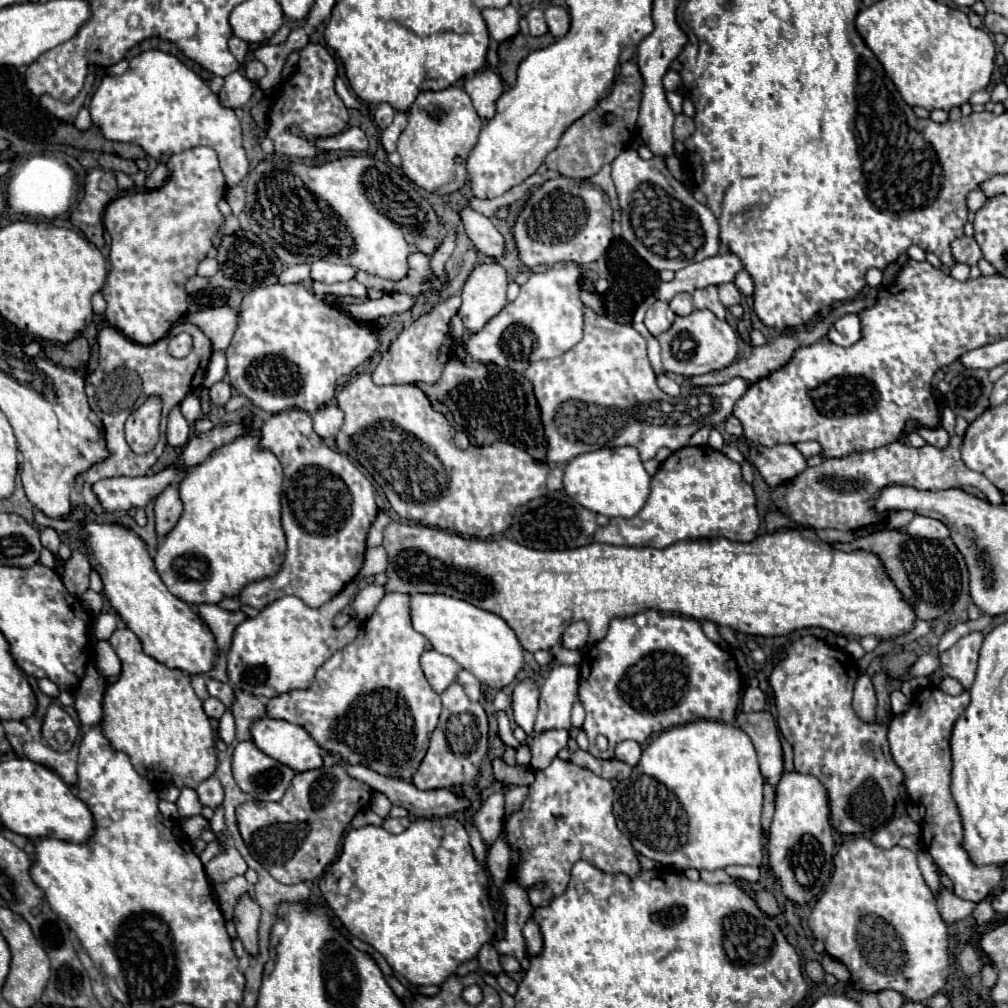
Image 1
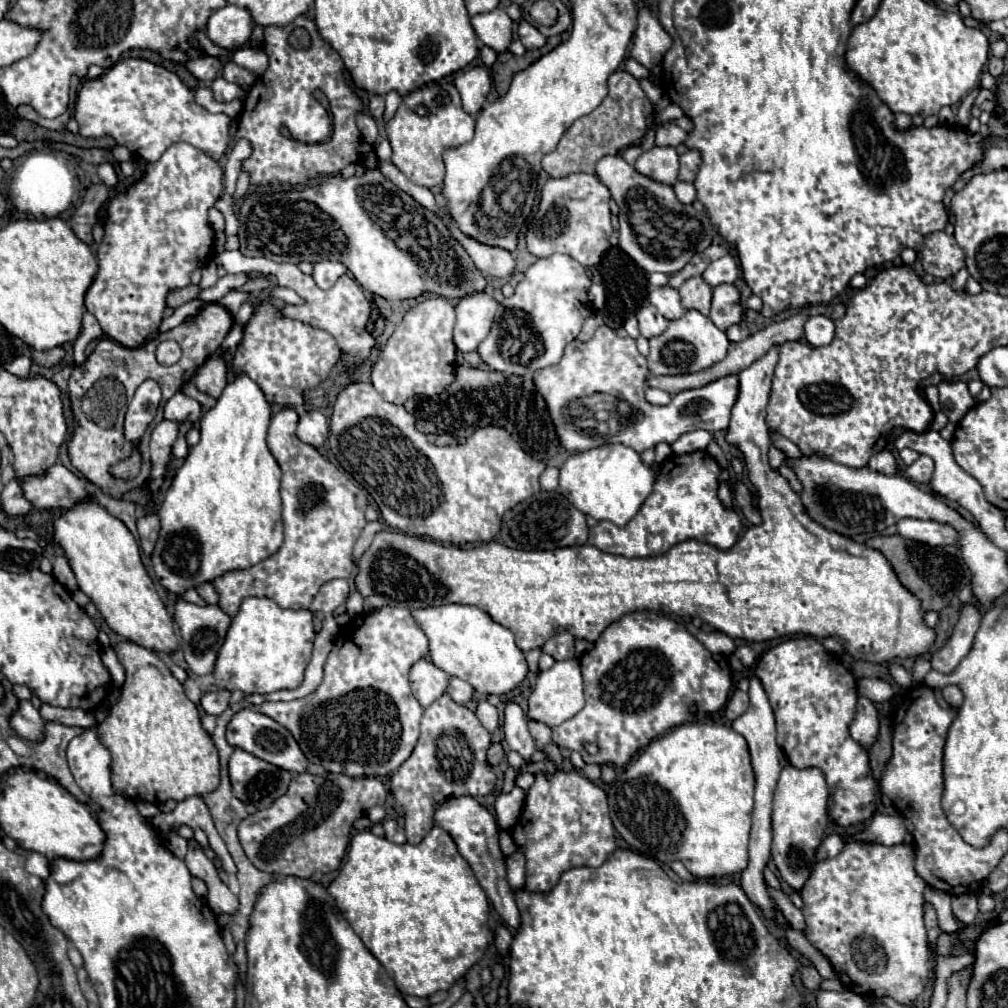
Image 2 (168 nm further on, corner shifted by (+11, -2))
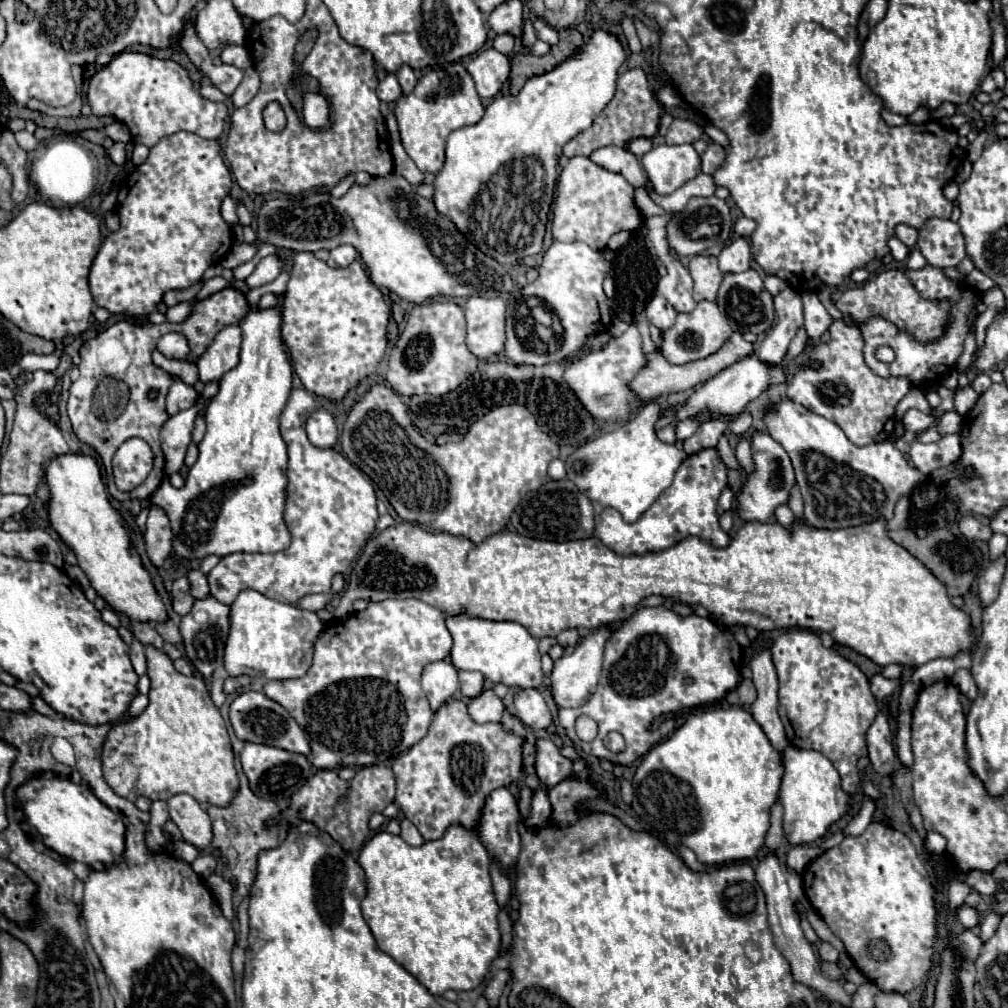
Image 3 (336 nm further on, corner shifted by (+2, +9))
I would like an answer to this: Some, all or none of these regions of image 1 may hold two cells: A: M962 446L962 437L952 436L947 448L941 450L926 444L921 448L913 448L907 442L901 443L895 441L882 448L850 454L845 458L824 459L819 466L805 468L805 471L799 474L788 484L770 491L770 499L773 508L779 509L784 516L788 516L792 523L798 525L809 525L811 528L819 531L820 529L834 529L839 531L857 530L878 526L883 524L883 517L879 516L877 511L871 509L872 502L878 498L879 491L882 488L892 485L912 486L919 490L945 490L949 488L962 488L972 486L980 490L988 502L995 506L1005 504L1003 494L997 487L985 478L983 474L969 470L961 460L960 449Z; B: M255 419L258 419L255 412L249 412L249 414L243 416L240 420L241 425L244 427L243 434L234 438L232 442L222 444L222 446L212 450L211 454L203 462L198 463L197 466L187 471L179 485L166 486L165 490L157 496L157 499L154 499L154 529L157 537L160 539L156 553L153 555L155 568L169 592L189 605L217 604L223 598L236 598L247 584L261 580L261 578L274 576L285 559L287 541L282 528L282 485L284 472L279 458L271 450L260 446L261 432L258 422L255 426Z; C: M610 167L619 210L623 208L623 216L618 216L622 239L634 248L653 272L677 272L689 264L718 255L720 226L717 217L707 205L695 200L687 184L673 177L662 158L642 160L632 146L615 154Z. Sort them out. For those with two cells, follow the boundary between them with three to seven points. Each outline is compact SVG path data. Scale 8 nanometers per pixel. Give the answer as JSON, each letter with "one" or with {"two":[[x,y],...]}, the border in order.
{"A":"one","B":{"two":[[177,486],[182,510],[176,523],[161,540]]},"C":"one"}

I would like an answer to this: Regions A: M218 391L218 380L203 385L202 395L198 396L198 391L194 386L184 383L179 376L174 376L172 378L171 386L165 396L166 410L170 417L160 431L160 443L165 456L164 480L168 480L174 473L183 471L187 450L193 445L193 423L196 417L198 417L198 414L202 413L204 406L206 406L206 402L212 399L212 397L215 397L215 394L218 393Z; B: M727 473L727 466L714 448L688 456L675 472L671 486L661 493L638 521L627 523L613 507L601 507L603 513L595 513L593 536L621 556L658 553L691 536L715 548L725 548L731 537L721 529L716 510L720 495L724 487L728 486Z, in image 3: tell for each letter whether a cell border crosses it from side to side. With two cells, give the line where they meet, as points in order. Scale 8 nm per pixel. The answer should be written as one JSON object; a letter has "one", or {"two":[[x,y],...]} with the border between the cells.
{"A":{"two":[[199,396],[191,406],[170,416]]},"B":"one"}

